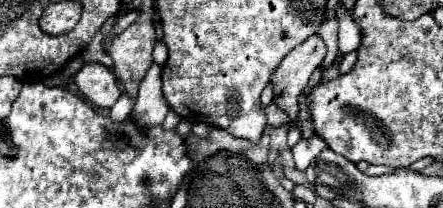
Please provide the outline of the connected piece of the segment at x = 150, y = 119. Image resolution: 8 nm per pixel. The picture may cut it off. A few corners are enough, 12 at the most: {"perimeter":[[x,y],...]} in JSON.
{"perimeter":[[152,64],[140,82],[140,126],[162,124],[170,106],[162,94],[162,68]]}

